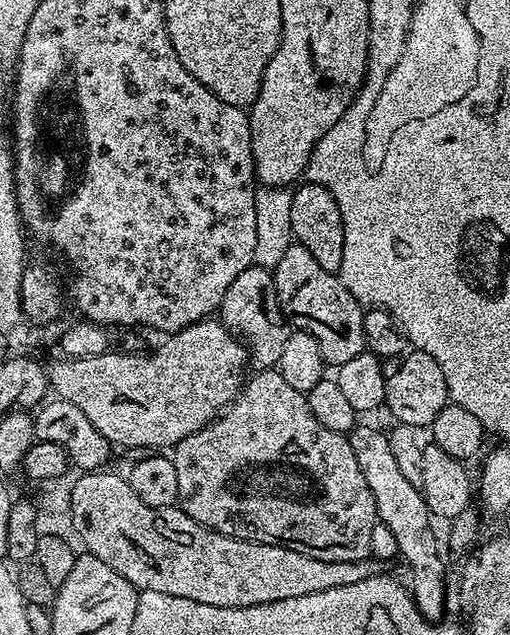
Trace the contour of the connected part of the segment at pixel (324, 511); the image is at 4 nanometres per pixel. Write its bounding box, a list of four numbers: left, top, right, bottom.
[174,369,377,562]

